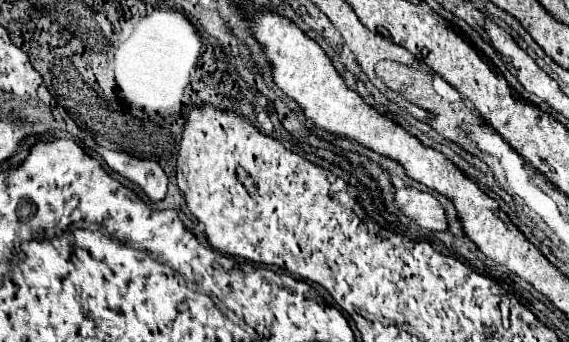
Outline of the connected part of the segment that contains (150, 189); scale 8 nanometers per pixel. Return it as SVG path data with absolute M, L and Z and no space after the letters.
M108 152L104 156L104 160L114 172L118 172L126 180L134 182L136 186L140 186L152 202L160 202L166 196L168 178L166 178L164 170L160 168L158 162L134 158L134 156L124 154L124 152L122 154L120 152Z

